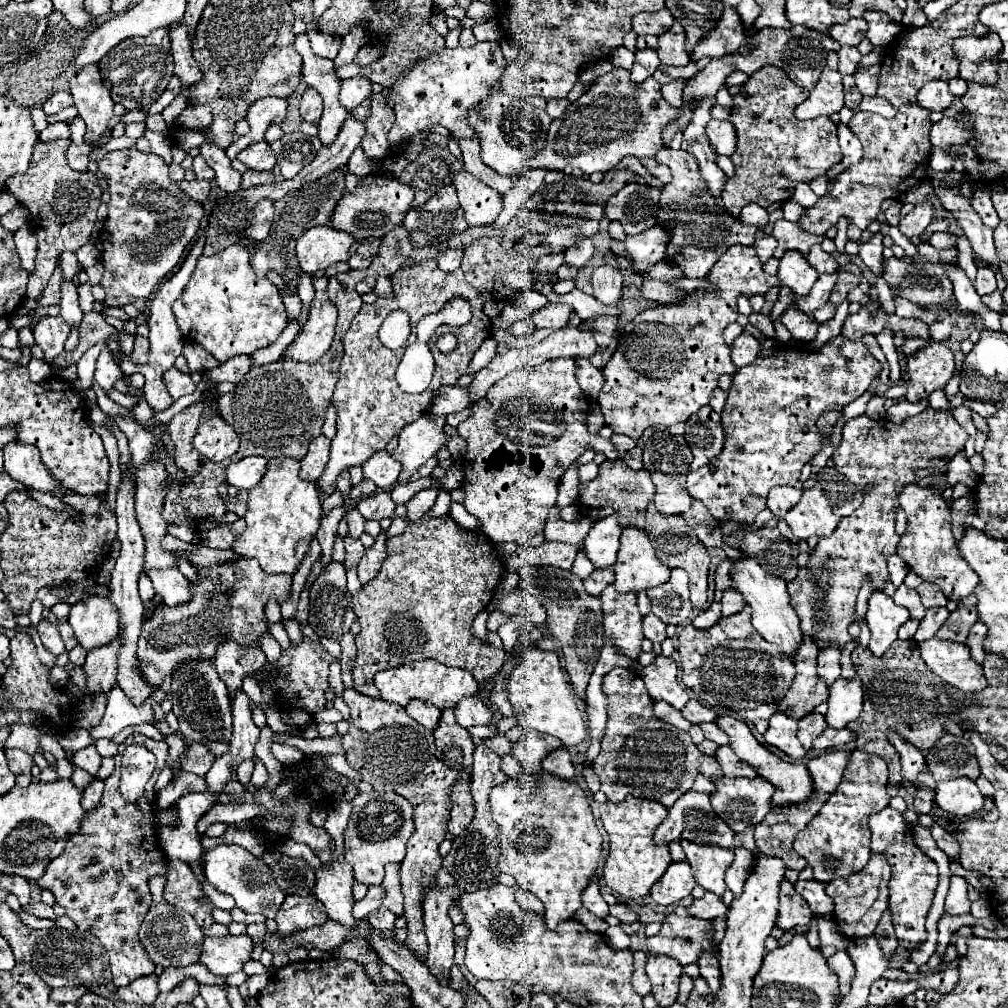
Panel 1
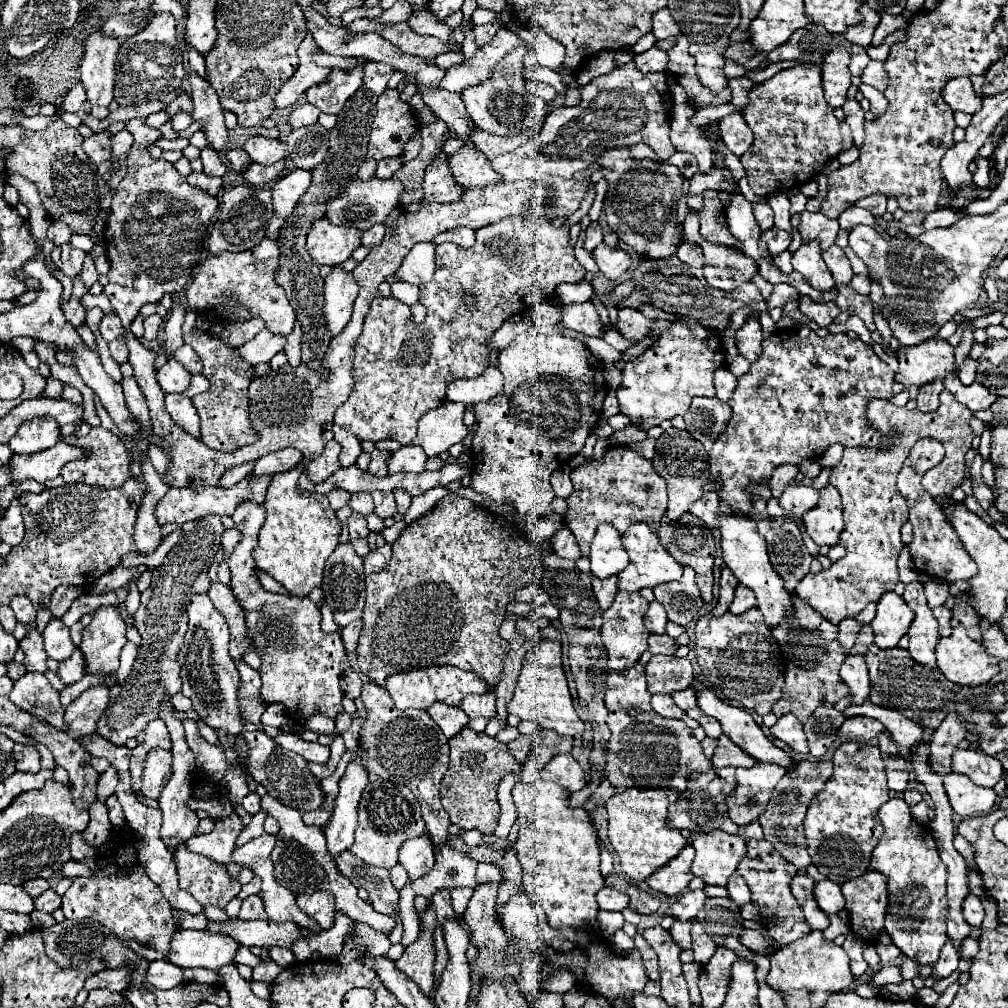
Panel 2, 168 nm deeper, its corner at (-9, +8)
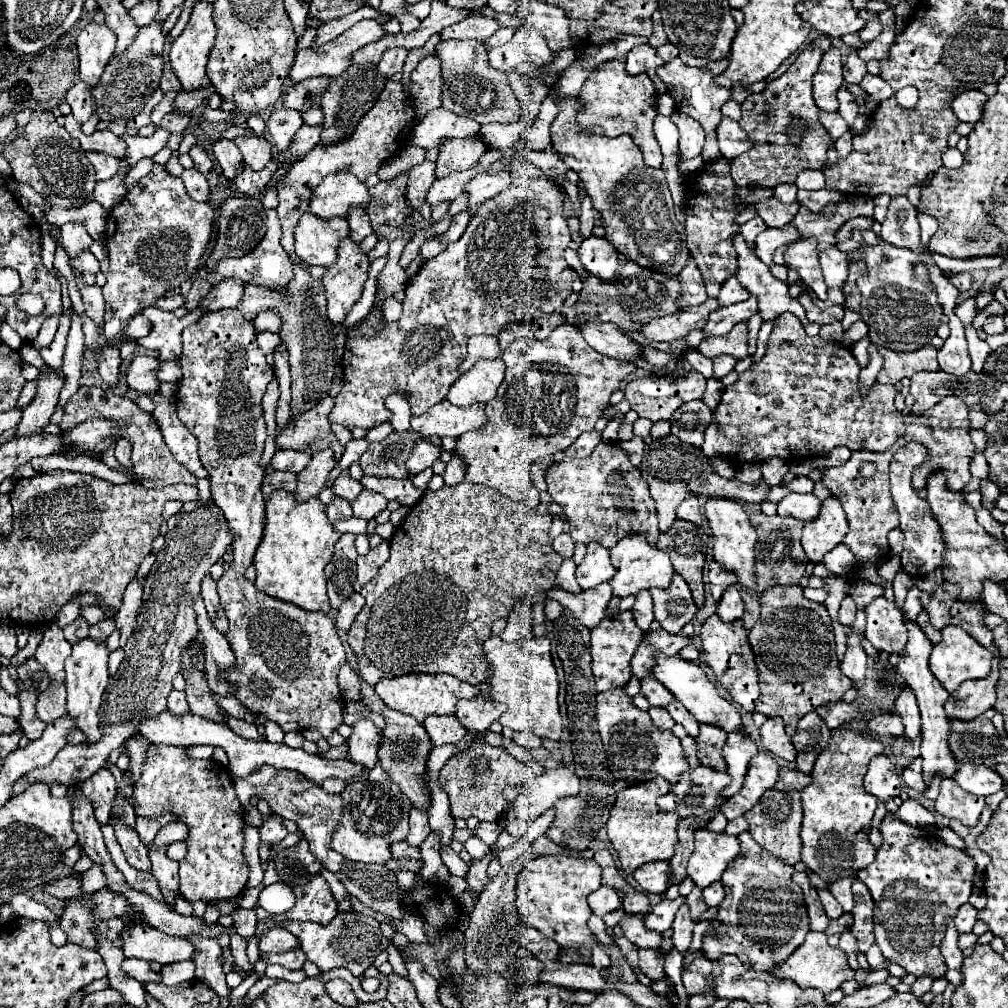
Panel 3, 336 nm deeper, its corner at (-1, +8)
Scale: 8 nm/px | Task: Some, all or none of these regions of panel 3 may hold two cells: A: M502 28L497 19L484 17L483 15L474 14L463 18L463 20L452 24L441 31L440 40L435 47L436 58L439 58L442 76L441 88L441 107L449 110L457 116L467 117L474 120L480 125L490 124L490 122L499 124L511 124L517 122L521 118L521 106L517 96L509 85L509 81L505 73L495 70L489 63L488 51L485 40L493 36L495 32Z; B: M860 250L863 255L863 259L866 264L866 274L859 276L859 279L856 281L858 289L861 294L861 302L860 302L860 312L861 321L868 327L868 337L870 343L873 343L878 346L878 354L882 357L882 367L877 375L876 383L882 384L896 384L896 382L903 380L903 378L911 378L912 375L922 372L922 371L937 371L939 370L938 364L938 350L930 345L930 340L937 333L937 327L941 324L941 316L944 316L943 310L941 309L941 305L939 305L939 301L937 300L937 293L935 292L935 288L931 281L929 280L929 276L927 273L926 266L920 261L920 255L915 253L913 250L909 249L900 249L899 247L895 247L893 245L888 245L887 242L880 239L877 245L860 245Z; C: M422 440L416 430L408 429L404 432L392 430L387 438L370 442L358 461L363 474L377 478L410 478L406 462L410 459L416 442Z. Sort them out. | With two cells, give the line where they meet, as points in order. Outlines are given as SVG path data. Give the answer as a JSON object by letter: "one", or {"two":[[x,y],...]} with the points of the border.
{"A":{"two":[[440,39],[471,38],[483,43]]},"B":{"two":[[929,344],[926,343],[909,352],[878,347]]},"C":"one"}

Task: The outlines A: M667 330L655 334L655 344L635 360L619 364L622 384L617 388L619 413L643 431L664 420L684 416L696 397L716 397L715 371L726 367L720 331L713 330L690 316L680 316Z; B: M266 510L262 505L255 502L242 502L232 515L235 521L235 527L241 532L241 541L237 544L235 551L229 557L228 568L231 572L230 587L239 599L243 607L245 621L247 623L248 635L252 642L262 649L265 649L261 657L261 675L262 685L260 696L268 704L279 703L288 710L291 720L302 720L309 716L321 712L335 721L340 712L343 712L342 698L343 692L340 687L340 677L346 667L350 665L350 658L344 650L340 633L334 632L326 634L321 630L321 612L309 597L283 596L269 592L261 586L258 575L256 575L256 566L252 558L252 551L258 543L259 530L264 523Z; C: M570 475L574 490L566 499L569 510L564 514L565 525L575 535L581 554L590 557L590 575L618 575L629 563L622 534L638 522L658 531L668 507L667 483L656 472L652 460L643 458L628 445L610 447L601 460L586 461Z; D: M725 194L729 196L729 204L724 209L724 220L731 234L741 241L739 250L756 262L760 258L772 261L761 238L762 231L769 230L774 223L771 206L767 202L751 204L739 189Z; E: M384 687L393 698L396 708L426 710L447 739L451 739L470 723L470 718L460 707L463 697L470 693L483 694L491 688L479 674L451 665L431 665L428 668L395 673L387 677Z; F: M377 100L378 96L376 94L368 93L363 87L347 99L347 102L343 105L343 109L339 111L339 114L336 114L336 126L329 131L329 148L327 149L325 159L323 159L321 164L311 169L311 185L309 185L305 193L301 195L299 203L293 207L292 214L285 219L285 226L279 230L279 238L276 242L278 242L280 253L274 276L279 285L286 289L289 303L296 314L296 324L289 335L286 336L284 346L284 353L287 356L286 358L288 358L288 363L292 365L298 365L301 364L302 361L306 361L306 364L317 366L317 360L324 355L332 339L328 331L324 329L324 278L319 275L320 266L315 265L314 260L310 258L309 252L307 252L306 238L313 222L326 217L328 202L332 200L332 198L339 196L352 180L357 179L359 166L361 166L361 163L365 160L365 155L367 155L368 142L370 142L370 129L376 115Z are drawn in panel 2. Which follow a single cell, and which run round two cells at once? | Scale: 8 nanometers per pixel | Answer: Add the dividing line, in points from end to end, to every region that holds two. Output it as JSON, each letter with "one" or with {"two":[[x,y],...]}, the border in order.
{"A":"one","B":"one","C":{"two":[[621,534],[609,522],[602,522],[596,528],[590,542],[590,556]]},"D":{"two":[[752,204],[753,214],[761,231]]},"E":{"two":[[459,706],[435,701],[426,709]]},"F":{"two":[[296,319],[302,329],[300,341],[300,358],[302,360]]}}

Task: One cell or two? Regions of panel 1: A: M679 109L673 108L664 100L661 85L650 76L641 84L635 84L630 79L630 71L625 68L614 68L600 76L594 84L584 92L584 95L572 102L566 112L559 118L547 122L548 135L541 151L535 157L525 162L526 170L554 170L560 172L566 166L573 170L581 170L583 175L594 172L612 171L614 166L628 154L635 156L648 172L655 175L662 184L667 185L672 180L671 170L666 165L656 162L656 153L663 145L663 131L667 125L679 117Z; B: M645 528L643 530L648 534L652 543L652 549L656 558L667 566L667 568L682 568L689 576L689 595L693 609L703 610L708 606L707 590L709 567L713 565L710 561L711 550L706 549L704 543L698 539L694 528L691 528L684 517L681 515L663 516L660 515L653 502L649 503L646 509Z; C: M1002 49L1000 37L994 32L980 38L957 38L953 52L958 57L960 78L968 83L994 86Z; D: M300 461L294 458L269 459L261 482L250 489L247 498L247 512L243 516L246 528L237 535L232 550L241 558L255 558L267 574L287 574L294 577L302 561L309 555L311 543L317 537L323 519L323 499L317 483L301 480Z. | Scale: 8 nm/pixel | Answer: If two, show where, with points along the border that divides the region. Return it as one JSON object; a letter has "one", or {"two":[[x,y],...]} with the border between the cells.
{"A":"one","B":"one","C":"one","D":"one"}

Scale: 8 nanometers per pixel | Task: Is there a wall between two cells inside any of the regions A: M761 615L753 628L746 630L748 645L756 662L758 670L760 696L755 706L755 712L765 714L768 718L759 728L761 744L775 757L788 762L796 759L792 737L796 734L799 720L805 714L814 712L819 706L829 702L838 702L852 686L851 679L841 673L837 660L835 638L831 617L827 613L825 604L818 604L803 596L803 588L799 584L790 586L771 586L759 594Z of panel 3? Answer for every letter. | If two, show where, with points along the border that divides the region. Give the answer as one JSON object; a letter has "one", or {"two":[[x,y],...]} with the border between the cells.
{"A":{"two":[[768,719],[778,716],[782,720],[784,730],[791,737]]}}

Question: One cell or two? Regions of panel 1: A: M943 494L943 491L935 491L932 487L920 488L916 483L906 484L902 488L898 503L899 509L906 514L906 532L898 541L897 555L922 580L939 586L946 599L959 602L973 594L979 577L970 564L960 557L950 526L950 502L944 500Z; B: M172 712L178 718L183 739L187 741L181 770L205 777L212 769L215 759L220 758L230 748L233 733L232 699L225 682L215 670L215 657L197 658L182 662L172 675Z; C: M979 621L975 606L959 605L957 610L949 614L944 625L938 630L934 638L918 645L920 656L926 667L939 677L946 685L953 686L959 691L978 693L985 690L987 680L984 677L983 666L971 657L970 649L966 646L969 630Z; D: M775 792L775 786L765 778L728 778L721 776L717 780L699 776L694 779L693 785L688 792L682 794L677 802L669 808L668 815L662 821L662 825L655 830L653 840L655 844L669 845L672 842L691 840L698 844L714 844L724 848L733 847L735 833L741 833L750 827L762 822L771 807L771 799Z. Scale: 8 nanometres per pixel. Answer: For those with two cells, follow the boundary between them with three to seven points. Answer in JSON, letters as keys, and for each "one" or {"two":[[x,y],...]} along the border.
{"A":"one","B":{"two":[[188,742],[190,740],[200,742],[215,758]]},"C":{"two":[[935,637],[950,639],[965,643]]},"D":{"two":[[713,780],[715,789],[710,796],[711,807],[734,833]]}}

